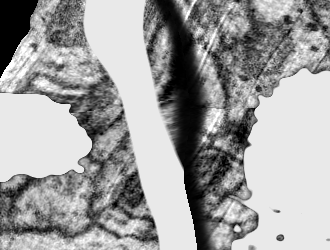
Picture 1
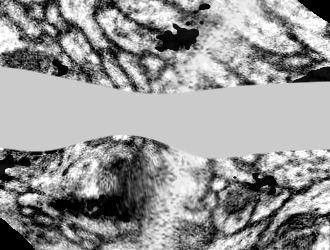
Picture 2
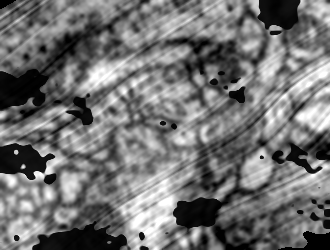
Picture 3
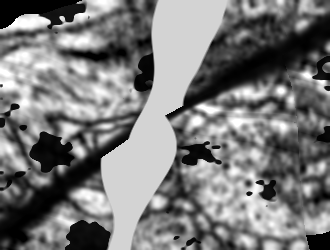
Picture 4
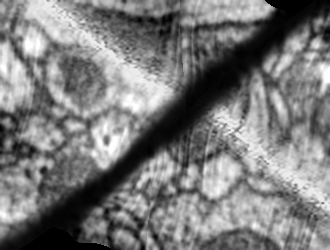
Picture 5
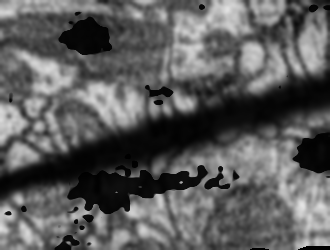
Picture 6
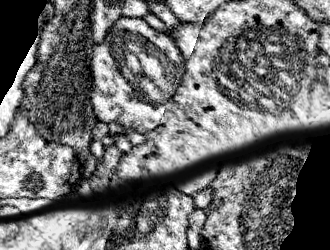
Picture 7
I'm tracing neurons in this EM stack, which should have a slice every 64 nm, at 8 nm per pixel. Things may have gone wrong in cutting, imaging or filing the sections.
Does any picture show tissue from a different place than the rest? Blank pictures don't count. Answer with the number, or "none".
none

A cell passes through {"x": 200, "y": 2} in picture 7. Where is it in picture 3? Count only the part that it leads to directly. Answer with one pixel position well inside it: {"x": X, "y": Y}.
{"x": 70, "y": 184}

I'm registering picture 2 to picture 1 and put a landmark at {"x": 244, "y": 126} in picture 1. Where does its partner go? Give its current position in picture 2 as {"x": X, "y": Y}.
{"x": 117, "y": 153}

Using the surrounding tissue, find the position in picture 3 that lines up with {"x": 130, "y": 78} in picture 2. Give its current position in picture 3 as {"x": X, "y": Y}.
{"x": 140, "y": 159}

